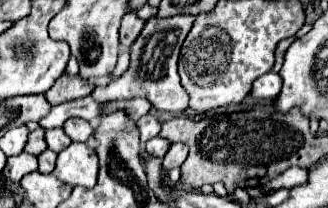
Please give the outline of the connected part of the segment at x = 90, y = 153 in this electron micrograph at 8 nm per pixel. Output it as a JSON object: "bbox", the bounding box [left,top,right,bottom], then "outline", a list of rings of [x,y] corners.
{"bbox":[54,143,98,189],"outline":[[[72,143],[70,147],[58,153],[54,175],[72,187],[82,185],[82,187],[92,189],[98,177],[96,151],[88,147],[86,143]]]}

